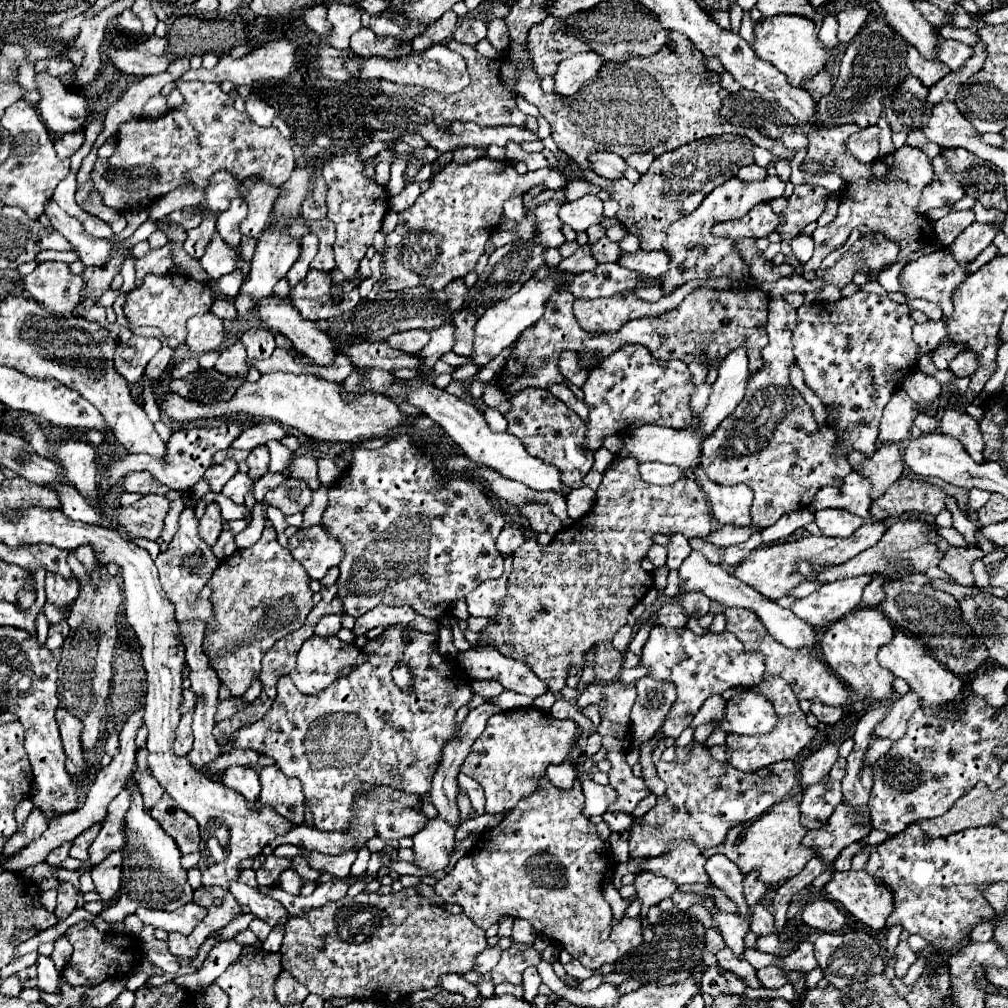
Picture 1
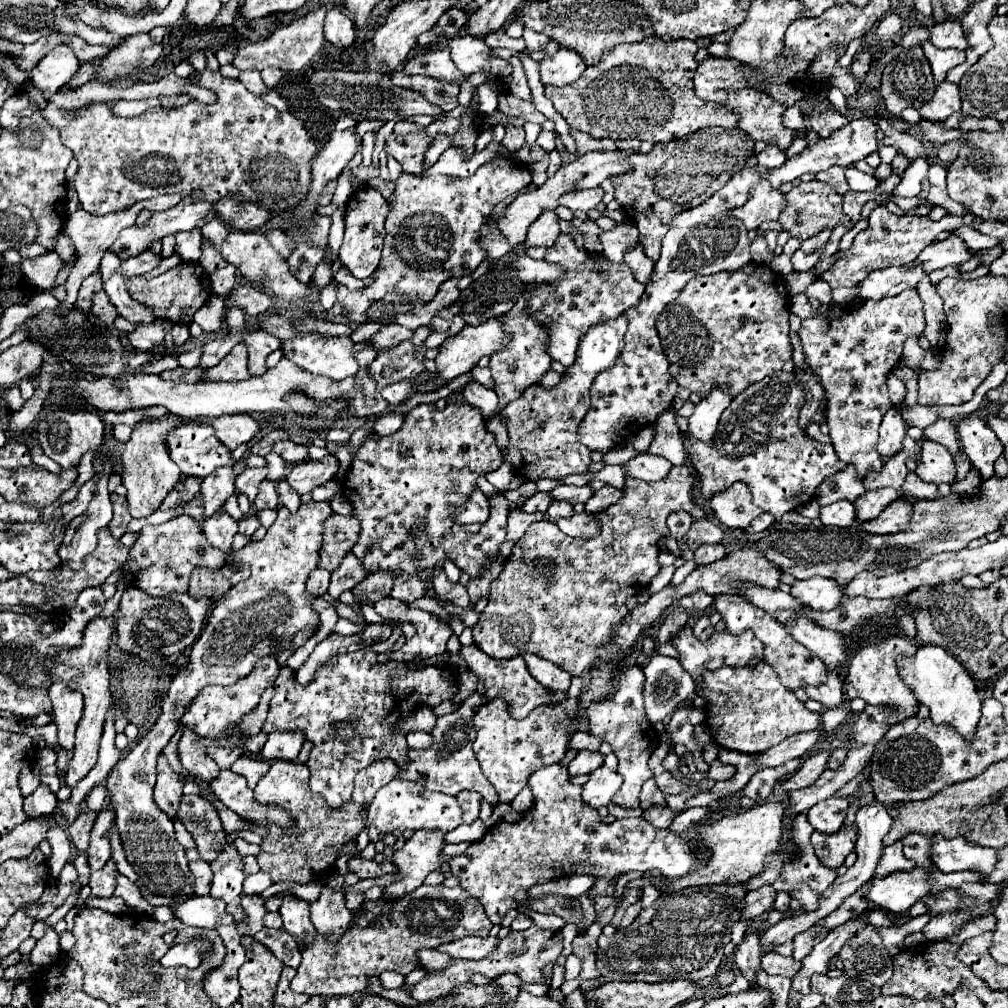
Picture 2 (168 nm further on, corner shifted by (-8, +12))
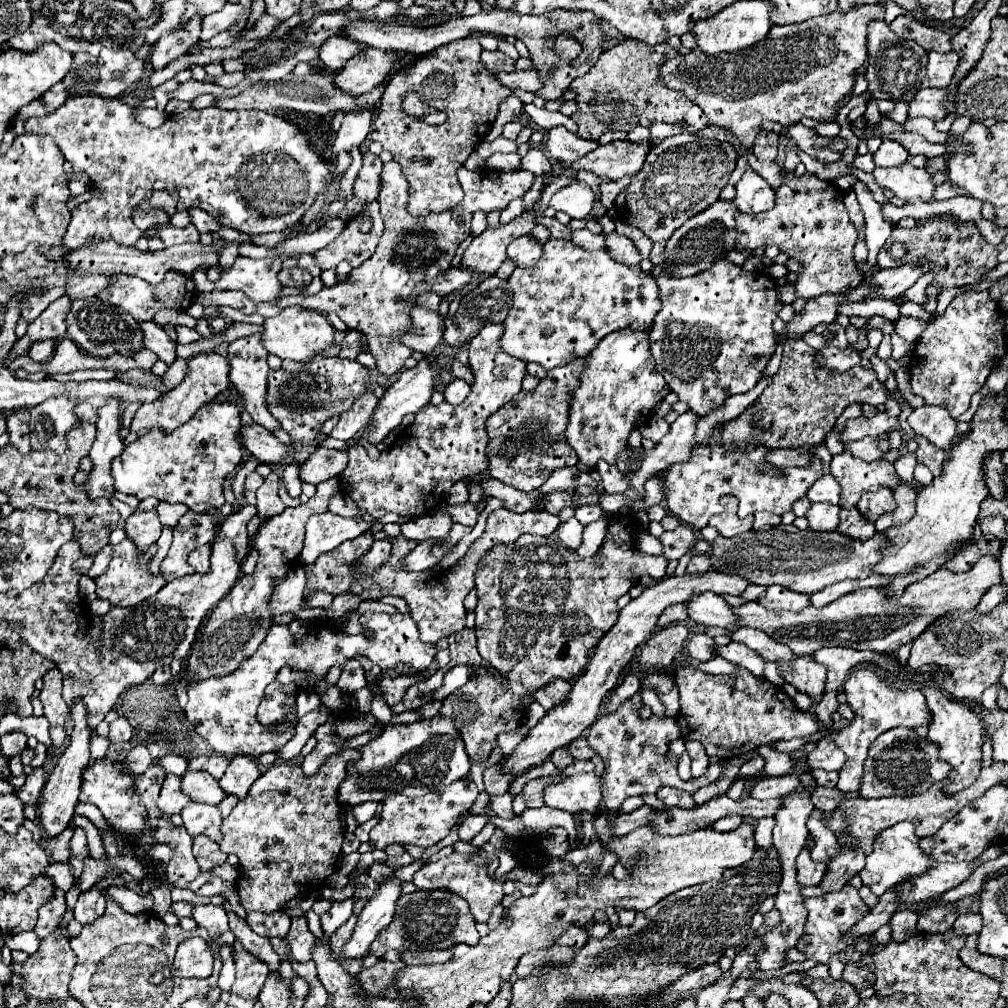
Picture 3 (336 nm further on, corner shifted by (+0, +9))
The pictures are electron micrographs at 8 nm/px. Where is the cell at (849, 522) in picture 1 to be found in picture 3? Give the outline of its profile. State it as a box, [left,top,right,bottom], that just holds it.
[806,503,838,531]

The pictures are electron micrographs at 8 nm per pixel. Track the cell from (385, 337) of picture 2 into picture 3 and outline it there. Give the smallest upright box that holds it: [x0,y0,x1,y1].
[338,329,362,359]

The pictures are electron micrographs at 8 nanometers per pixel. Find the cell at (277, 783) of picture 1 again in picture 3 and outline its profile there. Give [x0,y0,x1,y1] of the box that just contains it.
[220,748,359,913]

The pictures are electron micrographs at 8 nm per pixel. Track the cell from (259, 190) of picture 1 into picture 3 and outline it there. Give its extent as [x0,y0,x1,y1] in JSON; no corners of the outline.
[188,209,220,233]

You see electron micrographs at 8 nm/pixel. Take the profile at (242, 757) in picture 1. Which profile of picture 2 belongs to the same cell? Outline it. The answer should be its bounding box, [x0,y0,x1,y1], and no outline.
[258,732,304,762]

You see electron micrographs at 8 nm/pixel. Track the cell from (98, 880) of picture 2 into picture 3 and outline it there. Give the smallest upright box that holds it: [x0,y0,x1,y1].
[74,891,106,925]

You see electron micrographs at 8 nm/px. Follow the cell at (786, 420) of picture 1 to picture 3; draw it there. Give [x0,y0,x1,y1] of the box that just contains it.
[662,411,824,529]

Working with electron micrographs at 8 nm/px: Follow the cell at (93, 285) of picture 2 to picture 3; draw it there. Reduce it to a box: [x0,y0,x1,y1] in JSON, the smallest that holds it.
[8,297,70,361]

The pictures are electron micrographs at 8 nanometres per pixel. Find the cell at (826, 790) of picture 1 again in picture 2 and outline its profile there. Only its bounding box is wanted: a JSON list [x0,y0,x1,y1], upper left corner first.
[808,798,850,832]

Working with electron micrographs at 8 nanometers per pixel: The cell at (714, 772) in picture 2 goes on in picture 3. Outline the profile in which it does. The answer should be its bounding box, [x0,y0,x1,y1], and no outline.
[588,701,724,813]

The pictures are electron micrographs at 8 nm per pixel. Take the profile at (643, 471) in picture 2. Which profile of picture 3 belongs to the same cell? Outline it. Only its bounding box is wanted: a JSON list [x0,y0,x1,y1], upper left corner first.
[596,461,630,493]

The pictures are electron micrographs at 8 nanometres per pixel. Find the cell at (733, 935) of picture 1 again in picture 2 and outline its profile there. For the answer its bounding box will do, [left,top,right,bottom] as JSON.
[734,920,762,986]

